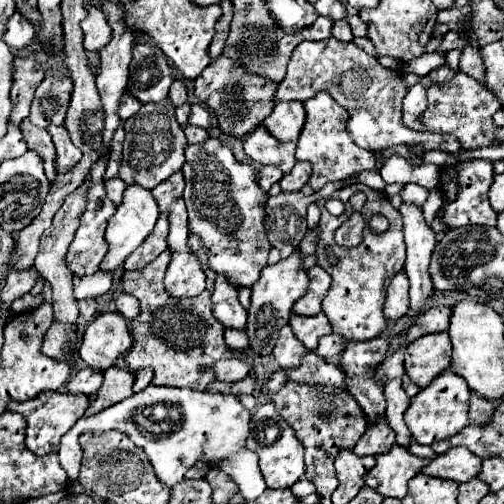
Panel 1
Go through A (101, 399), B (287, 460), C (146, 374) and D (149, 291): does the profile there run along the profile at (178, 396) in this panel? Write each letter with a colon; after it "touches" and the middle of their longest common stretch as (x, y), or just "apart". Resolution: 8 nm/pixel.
A: touches (110, 405)
B: touches (255, 452)
C: touches (143, 388)
D: touches (194, 389)

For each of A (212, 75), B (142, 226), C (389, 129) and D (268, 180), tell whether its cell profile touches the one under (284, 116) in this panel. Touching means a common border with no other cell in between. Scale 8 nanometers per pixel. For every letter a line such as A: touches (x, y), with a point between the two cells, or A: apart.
A: touches (269, 113)
B: apart
C: touches (289, 100)
D: apart

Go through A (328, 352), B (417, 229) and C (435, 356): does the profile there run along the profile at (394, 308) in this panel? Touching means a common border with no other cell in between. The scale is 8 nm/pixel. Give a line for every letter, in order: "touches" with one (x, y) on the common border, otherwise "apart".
A: apart
B: touches (408, 292)
C: apart

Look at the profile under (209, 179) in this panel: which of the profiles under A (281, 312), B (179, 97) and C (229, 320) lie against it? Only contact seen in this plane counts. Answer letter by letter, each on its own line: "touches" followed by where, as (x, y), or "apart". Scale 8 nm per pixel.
A: touches (260, 275)
B: apart
C: touches (226, 280)

